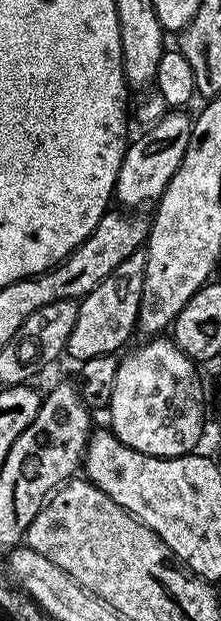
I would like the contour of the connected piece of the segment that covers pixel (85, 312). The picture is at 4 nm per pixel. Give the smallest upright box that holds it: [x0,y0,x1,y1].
[65,251,146,362]

